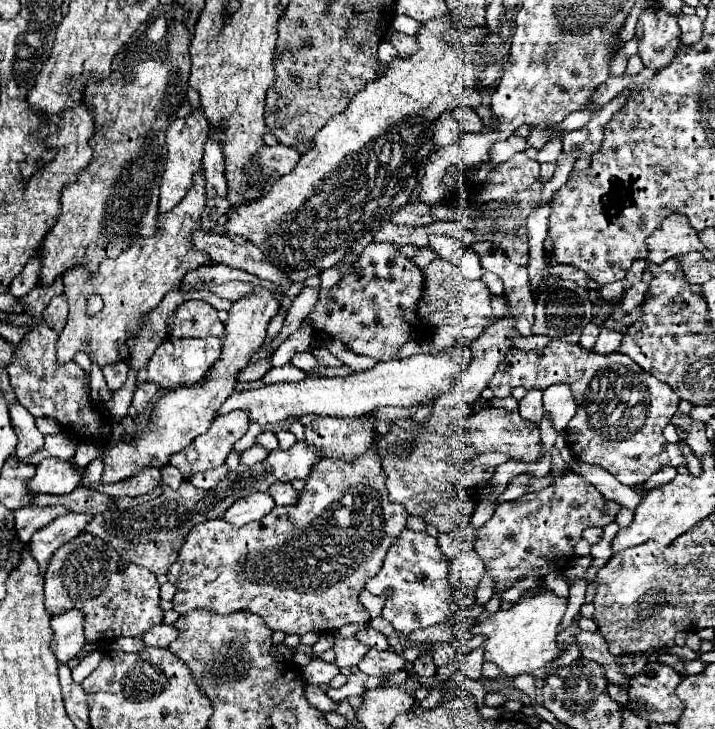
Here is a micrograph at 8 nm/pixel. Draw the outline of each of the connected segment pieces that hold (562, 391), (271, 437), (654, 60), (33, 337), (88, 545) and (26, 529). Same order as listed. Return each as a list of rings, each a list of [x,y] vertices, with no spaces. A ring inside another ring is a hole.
[[[555,383],[543,393],[543,409],[553,417],[553,427],[557,431],[563,431],[575,413],[575,399],[569,391],[569,385]]]
[[[263,431],[263,433],[257,437],[257,443],[255,443],[255,445],[265,447],[267,451],[273,451],[273,449],[279,447],[279,445],[277,445],[277,437],[275,437],[275,433],[271,433],[271,431]]]
[[[647,9],[641,13],[637,21],[639,35],[638,55],[643,59],[645,67],[653,71],[661,71],[673,61],[677,47],[681,47],[679,25],[675,15],[669,15],[662,9]],[[679,43],[679,45],[675,45]]]
[[[57,295],[49,301],[43,311],[43,323],[33,327],[17,345],[17,359],[9,365],[11,387],[15,389],[17,401],[33,415],[33,417],[51,417],[55,419],[67,435],[75,435],[81,431],[83,439],[99,441],[101,429],[109,423],[103,409],[95,407],[89,393],[89,373],[77,363],[59,365],[55,359],[55,341],[65,327],[67,321],[67,299],[65,295]]]
[[[85,531],[79,533],[79,545],[75,545],[75,549],[57,549],[53,553],[53,559],[49,559],[45,571],[45,607],[51,615],[69,609],[81,609],[83,615],[87,617],[85,621],[87,643],[113,641],[117,637],[139,637],[141,633],[149,631],[153,625],[159,625],[163,621],[159,583],[155,573],[137,563],[121,563],[121,555],[117,555],[117,551],[105,547],[105,543],[97,539],[97,535],[89,535]]]
[[[21,507],[15,511],[15,529],[21,543],[29,543],[31,535],[41,529],[45,523],[53,521],[59,515],[65,515],[65,507]]]

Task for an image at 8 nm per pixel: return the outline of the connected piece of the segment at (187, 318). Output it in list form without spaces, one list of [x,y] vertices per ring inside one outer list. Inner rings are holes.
[[[191,299],[181,303],[173,311],[173,323],[169,335],[175,339],[219,337],[221,333],[223,333],[223,323],[217,317],[217,309],[207,301]]]

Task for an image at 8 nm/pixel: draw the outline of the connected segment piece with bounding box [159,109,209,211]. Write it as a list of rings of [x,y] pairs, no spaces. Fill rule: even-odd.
[[[201,109],[191,111],[183,119],[175,119],[171,127],[167,129],[167,161],[161,177],[161,201],[159,201],[159,211],[169,211],[175,207],[185,193],[191,187],[191,177],[193,173],[201,167],[201,157],[203,157],[203,143],[207,139],[209,123],[205,123],[205,113]]]

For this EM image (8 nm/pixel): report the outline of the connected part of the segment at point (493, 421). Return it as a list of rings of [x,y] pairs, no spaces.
[[[481,407],[465,421],[465,435],[467,435],[467,445],[473,447],[477,453],[499,451],[505,453],[509,459],[523,463],[537,463],[541,459],[543,443],[539,427],[533,427],[533,423],[523,419],[519,413],[507,413],[505,409],[497,407]]]

